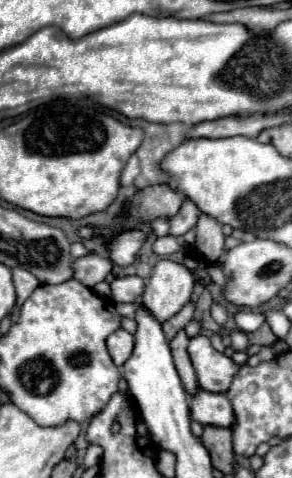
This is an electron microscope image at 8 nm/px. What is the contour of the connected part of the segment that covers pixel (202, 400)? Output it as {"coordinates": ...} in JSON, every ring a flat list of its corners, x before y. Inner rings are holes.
{"coordinates":[[199,388,191,396,191,420,197,420,199,424,231,428,235,416,229,398,225,394,213,394]]}

